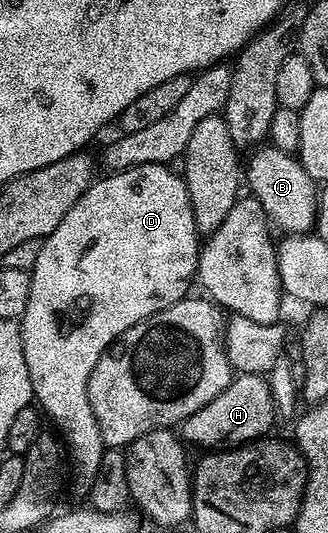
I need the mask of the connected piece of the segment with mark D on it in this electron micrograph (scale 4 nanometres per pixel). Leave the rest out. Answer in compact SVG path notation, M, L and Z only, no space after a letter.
M145 164L106 176L92 182L81 200L69 208L65 220L53 228L48 238L42 239L41 256L37 256L37 264L30 270L29 305L21 319L25 364L33 384L34 401L48 419L51 417L59 425L57 434L69 459L70 477L71 474L75 477L75 490L83 495L91 489L105 449L97 416L89 408L89 376L93 376L97 360L133 324L188 297L187 289L196 277L201 247L187 185L171 171L170 165Z

